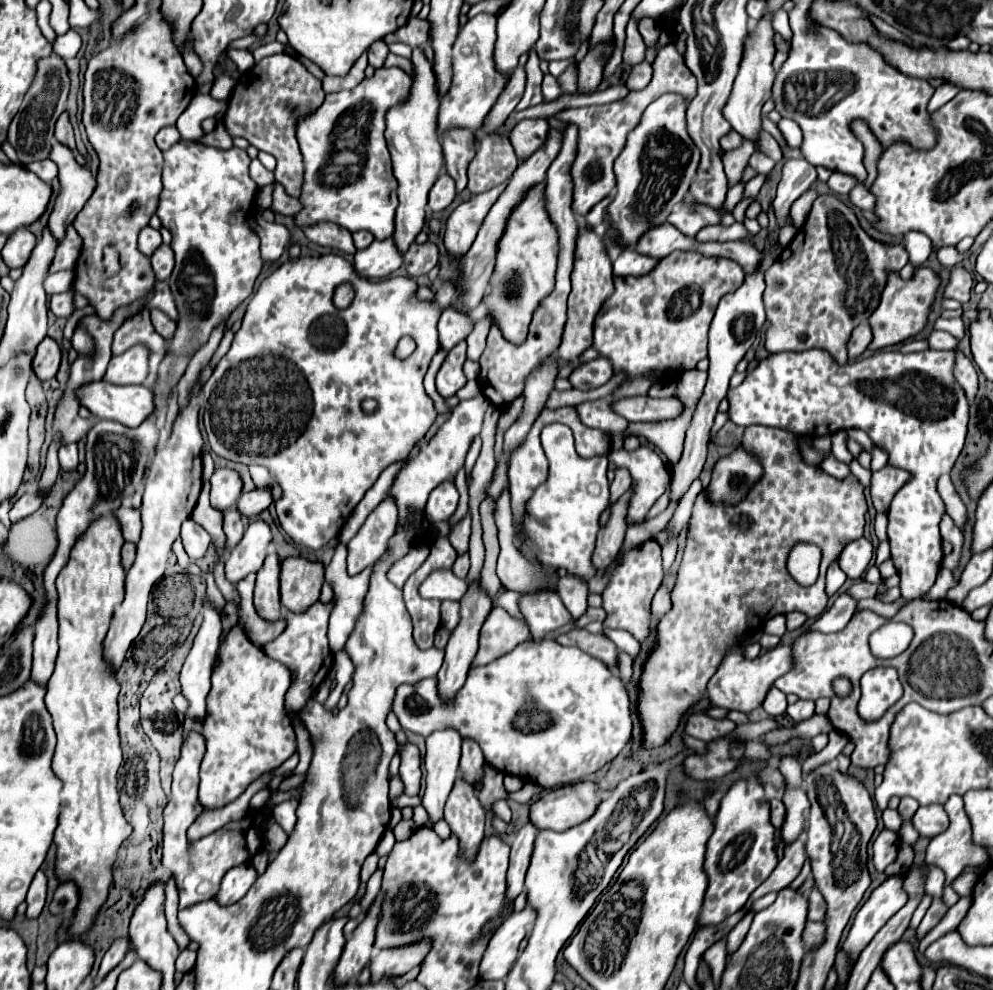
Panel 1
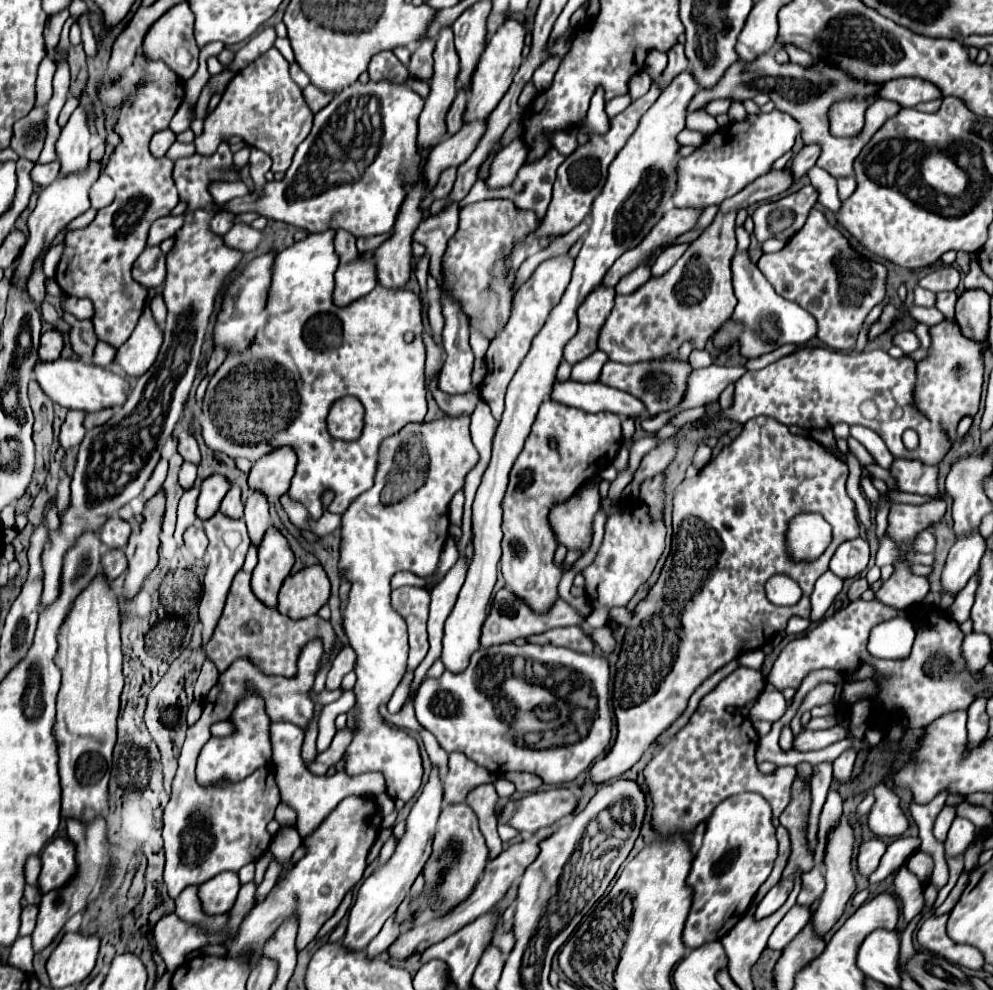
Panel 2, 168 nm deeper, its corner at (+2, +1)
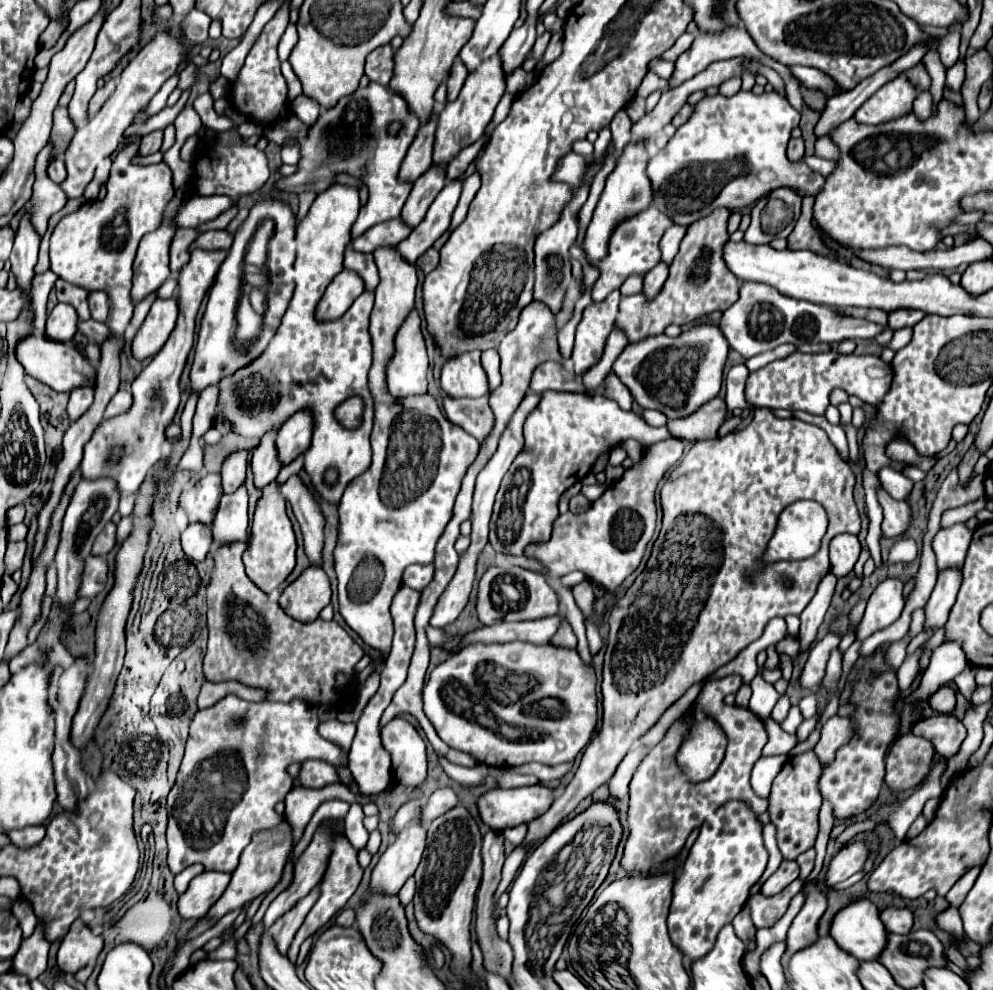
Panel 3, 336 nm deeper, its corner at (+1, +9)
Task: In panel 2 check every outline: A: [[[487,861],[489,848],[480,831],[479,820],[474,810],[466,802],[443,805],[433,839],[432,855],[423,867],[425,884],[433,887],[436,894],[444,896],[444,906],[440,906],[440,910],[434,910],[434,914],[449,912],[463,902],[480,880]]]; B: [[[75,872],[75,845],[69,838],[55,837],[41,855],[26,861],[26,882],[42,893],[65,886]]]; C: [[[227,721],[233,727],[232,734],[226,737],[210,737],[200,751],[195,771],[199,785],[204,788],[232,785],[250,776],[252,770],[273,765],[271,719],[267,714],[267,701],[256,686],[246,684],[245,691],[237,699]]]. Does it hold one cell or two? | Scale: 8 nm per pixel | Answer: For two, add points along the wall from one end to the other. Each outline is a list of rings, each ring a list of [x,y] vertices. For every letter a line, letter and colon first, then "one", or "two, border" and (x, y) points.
A: one
B: two, border (41, 855), (40, 871), (38, 874), (38, 884), (41, 890)
C: one

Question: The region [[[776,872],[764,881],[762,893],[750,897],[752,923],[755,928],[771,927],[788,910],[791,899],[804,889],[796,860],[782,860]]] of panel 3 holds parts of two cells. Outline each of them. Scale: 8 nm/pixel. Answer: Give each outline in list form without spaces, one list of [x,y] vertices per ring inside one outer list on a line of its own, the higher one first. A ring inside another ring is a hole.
[[[782,860],[781,865],[776,872],[771,874],[767,881],[764,881],[762,886],[762,894],[764,896],[773,896],[779,894],[781,890],[789,886],[794,879],[800,877],[800,868],[796,860]]]
[[[798,877],[784,890],[781,890],[779,894],[764,896],[764,894],[760,893],[750,897],[747,905],[750,906],[752,923],[755,928],[771,927],[777,920],[781,919],[788,910],[791,899],[804,889],[804,885],[801,877]]]

